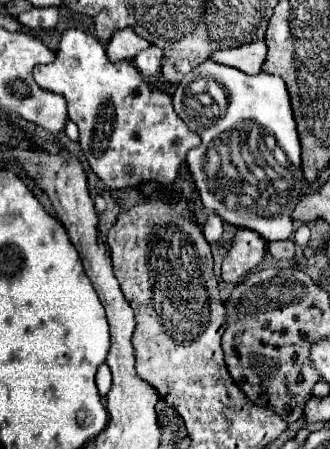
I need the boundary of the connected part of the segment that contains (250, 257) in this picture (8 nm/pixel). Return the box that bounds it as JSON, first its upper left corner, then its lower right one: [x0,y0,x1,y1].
[222,229,268,283]

